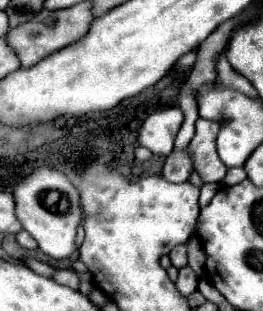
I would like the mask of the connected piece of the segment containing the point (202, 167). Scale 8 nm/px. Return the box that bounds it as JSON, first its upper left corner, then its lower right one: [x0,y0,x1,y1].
[188,118,228,182]

